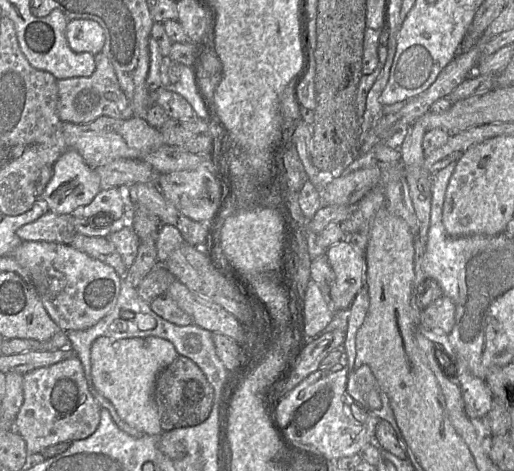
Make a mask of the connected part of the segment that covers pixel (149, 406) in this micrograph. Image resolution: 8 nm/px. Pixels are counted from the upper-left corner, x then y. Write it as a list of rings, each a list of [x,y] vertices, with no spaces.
[[[98,337],[91,346],[91,377],[94,388],[115,408],[119,417],[128,425],[147,435],[160,435],[163,430],[160,424],[157,405],[154,400],[154,389],[159,373],[179,356],[174,345],[158,337],[124,338]]]

